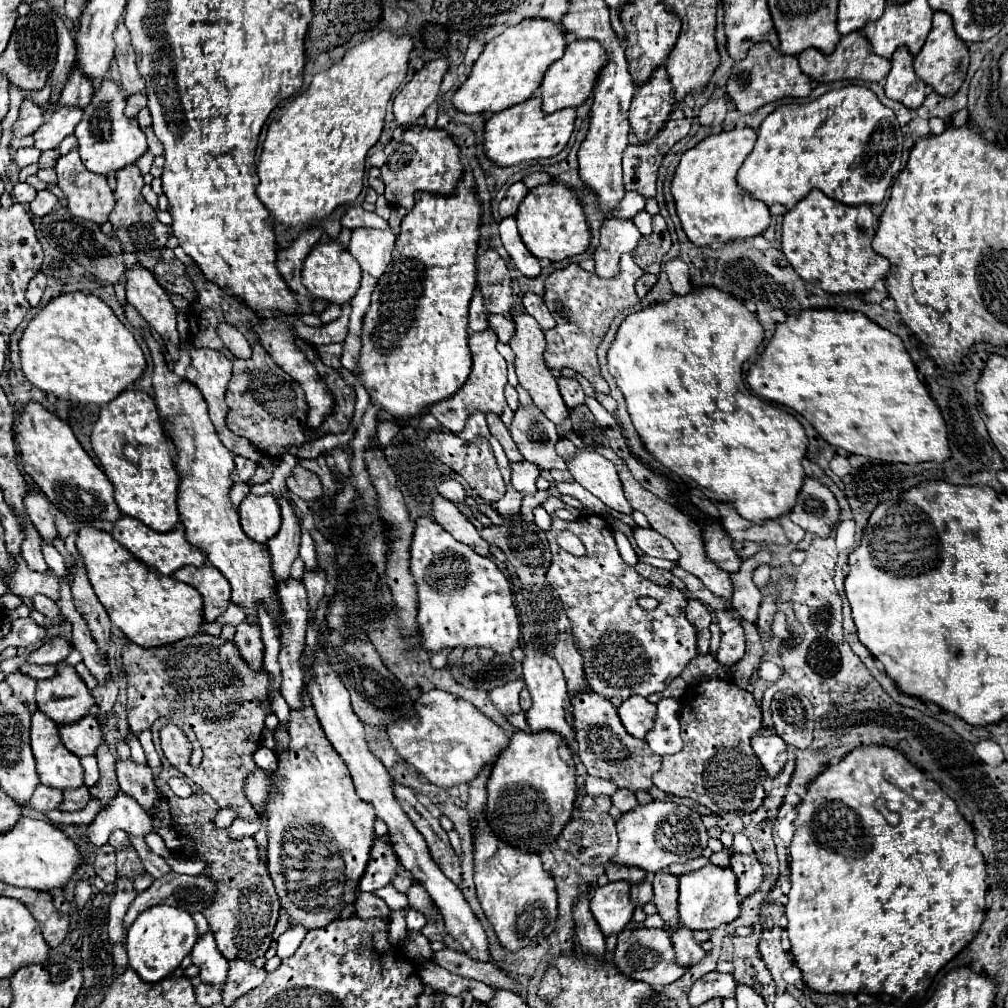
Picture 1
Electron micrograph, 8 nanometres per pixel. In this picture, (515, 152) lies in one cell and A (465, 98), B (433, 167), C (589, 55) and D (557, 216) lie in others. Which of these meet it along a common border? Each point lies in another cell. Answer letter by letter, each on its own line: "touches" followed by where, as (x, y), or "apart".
A: touches (513, 105)
B: apart
C: touches (556, 110)
D: apart

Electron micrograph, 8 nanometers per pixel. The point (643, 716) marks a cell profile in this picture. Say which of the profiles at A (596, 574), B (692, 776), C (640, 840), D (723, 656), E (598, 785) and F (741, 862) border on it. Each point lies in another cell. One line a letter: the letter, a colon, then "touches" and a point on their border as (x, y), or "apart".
A: touches (636, 695)
B: apart
C: apart
D: apart
E: apart
F: apart

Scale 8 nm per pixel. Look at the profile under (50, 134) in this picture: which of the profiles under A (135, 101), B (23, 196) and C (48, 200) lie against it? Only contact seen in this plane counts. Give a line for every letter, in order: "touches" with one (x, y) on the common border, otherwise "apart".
A: apart
B: apart
C: apart

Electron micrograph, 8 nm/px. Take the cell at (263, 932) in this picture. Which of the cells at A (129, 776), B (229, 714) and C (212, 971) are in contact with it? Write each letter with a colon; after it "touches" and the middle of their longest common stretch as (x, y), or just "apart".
A: touches (157, 794)
B: touches (206, 793)
C: touches (217, 945)

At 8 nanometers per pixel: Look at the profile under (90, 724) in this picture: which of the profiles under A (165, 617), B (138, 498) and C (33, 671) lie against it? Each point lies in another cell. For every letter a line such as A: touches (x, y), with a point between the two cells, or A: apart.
A: apart
B: apart
C: apart

